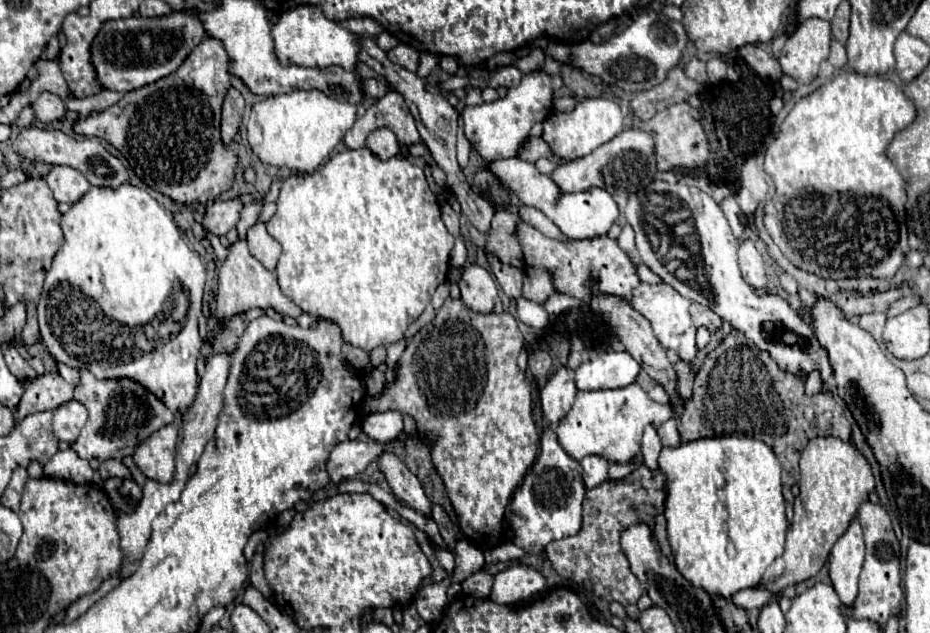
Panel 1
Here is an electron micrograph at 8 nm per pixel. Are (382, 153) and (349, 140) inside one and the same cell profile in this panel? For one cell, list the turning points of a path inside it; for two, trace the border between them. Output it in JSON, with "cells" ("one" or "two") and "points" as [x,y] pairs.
{"cells":"two","points":[[366,146],[367,137],[375,129],[389,127],[389,129],[395,132],[400,144],[404,148]]}

